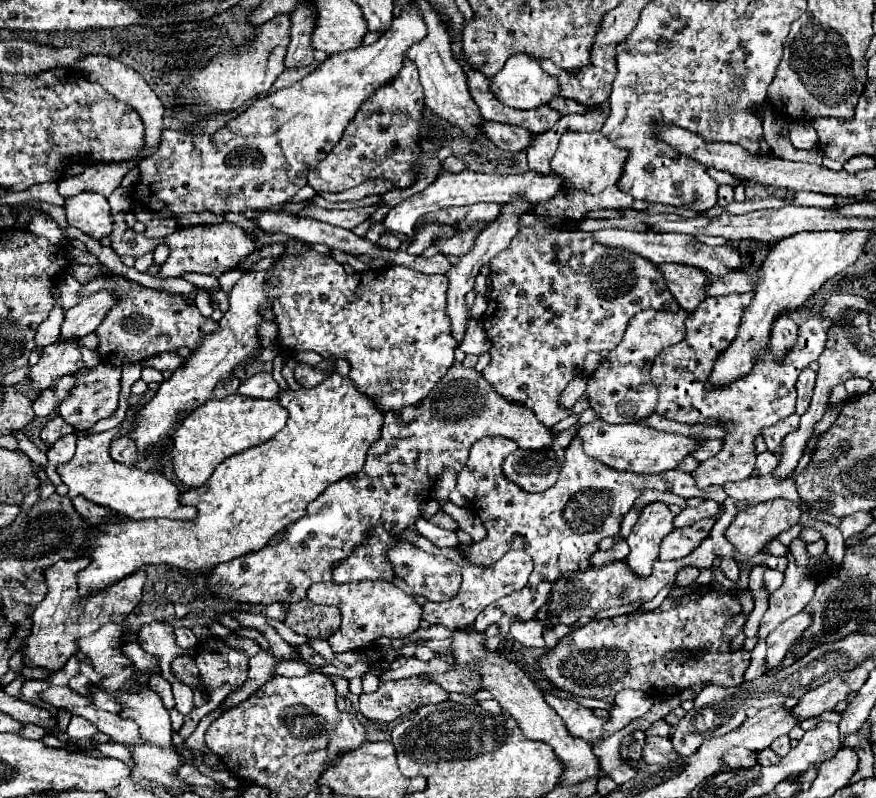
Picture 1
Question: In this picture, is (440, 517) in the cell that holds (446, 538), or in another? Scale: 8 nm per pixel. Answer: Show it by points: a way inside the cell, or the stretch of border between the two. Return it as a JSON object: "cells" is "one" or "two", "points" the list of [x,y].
{"cells":"two","points":[[429,521],[431,524],[437,525],[442,529],[456,532]]}

